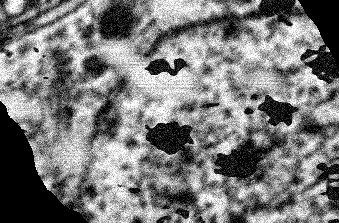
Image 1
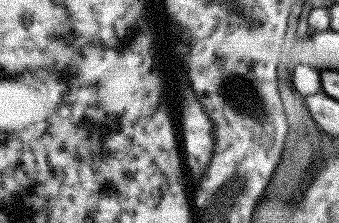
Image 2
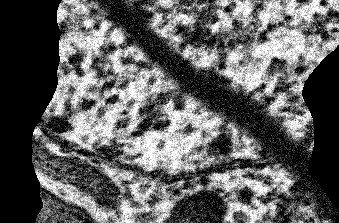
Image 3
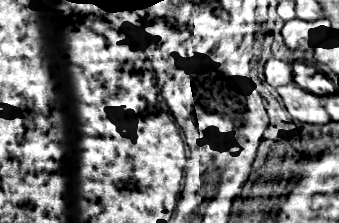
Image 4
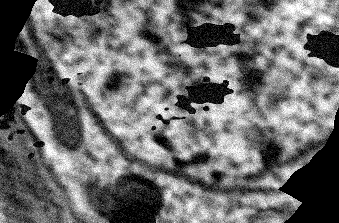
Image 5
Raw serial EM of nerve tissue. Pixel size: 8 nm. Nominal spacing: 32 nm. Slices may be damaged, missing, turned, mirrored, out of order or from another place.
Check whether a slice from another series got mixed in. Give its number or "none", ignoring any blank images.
none

